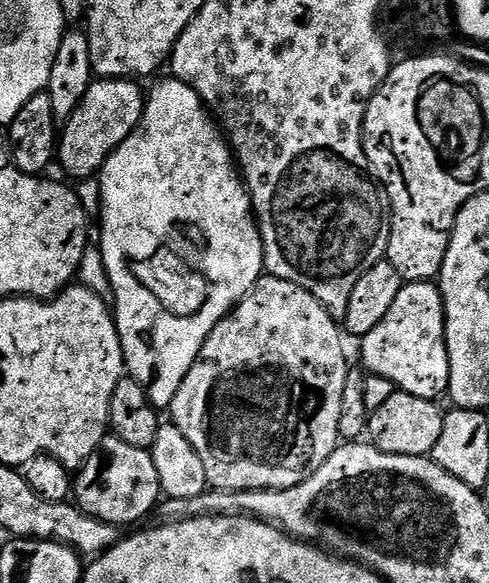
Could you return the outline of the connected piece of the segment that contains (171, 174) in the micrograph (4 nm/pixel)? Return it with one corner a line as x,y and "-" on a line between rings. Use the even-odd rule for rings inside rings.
168,76
165,82
158,83
153,88
152,94
150,90
142,125
104,161
98,181
100,181
100,258
104,261
108,282
112,285
117,300
120,301
114,306
114,317
120,332
120,343
124,348
126,370
135,381
147,389
148,398
153,406
168,408
178,396
182,384
189,381
191,374
188,373
199,363
207,347
208,337
214,332
216,325
236,309
236,305
242,301
241,295
247,296
256,289
257,282
265,273
264,237
260,235
260,223
256,221
252,208
252,196
248,193
248,187
238,169
232,147
218,129
208,107
204,105
198,92
194,92
194,88
190,88
175,76
-
232,290
241,290
242,293
236,295

